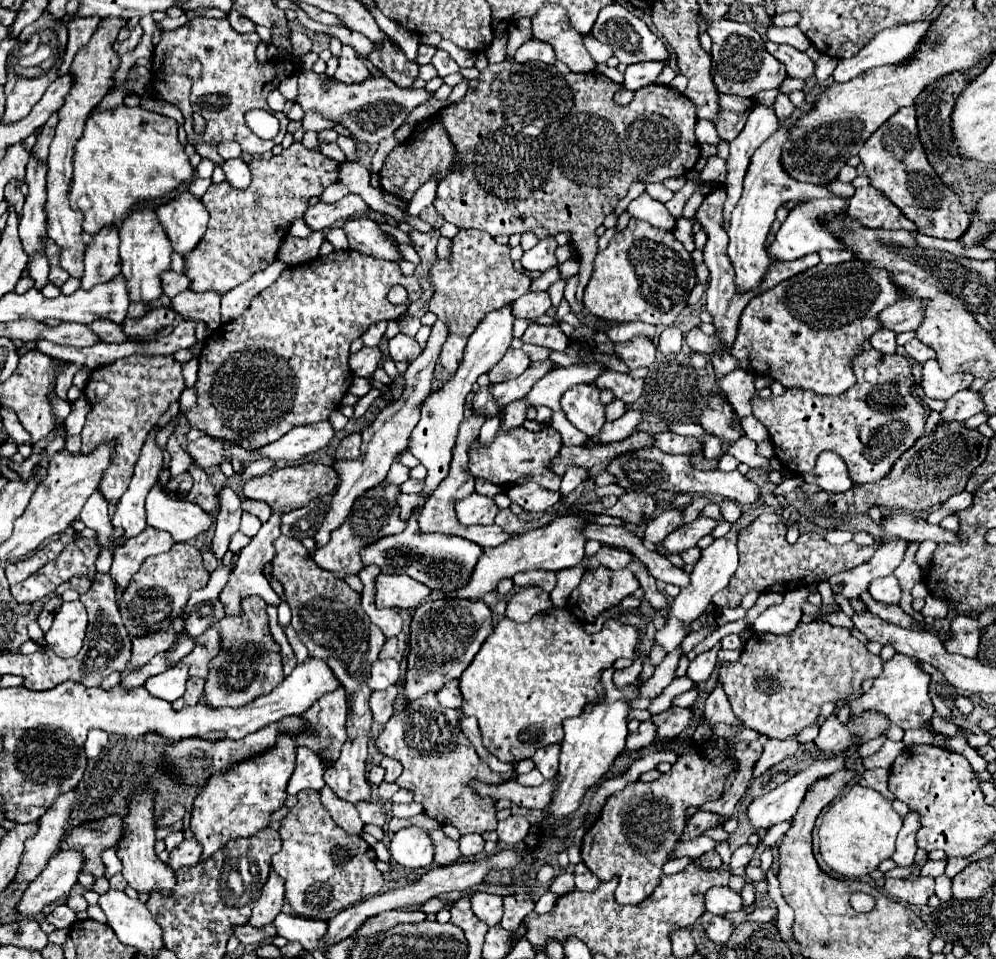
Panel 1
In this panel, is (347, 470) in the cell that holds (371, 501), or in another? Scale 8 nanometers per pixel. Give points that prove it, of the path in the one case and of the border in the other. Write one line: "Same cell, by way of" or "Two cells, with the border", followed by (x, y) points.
Two cells, with the border (340, 526), (349, 517), (350, 512), (353, 510), (354, 502), (357, 502), (358, 498), (361, 498), (368, 490), (384, 483)

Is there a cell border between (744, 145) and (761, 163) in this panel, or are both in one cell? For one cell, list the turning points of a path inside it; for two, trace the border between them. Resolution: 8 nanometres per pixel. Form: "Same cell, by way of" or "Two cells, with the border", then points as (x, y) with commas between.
Two cells, with the border (741, 197), (744, 178), (754, 152), (757, 152), (758, 148), (772, 134), (776, 133), (779, 124)

